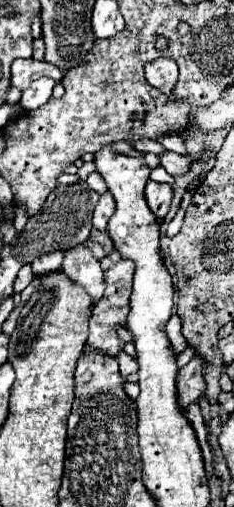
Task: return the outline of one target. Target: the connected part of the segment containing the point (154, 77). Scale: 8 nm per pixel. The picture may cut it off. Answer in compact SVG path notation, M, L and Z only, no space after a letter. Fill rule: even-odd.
M159 58L145 66L145 78L151 86L161 90L165 96L171 96L171 90L178 81L179 68L171 58Z

